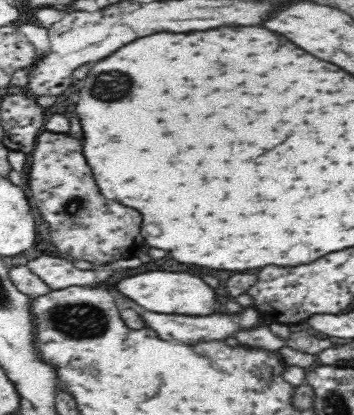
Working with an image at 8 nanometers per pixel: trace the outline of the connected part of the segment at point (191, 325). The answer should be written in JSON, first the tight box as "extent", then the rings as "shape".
{"extent":[144,307,266,345],"shape":[[[246,307],[242,313],[236,315],[228,315],[228,313],[214,313],[214,315],[206,315],[206,317],[190,317],[190,315],[162,315],[162,313],[150,313],[146,311],[144,315],[144,323],[148,327],[152,327],[162,339],[178,339],[182,343],[188,345],[196,345],[202,341],[222,341],[228,337],[234,337],[240,329],[252,329],[252,327],[260,327],[266,325],[262,321],[262,317],[258,315],[258,311]]]}

